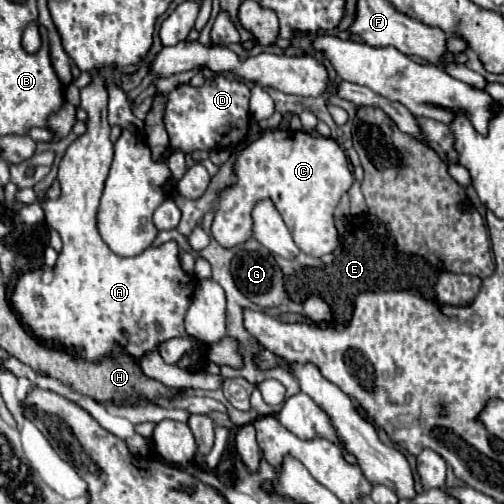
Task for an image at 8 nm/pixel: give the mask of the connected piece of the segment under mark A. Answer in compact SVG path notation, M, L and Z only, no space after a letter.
M94 70L92 82L86 88L80 89L79 107L86 110L88 114L86 132L68 146L64 158L60 160L62 168L78 168L76 172L78 194L74 194L74 198L58 198L58 200L48 200L46 204L42 204L48 226L60 234L62 244L64 244L62 254L58 256L58 262L54 268L54 280L50 284L42 282L40 276L46 268L24 272L18 276L18 282L10 298L22 322L40 340L60 342L64 344L64 348L82 348L84 356L92 362L96 362L96 358L104 358L104 354L110 354L112 346L116 344L120 344L130 356L138 360L146 352L158 350L160 342L166 342L178 336L188 336L184 332L184 314L192 302L192 294L196 288L196 278L184 274L184 270L180 268L176 242L166 242L158 248L152 246L134 258L120 258L104 244L96 228L96 210L98 210L104 180L108 176L112 156L114 156L114 146L110 142L110 124L106 120L106 106L108 106L106 78L100 74L100 70Z

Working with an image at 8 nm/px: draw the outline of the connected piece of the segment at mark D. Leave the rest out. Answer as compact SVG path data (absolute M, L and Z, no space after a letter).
M216 74L208 78L200 88L190 84L178 84L166 94L164 102L164 128L170 136L170 148L190 154L194 150L214 150L241 142L250 126L248 114L250 88L226 74Z

